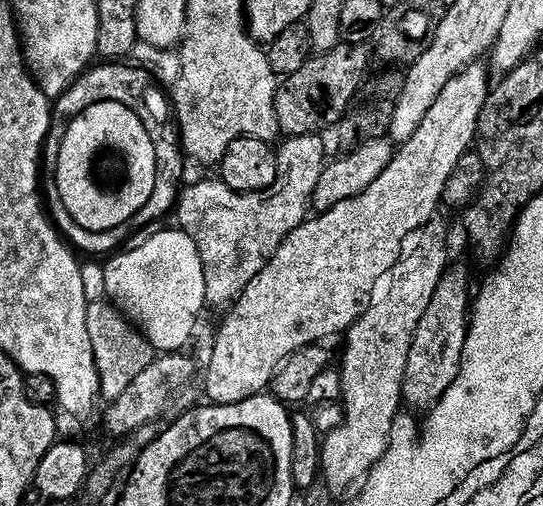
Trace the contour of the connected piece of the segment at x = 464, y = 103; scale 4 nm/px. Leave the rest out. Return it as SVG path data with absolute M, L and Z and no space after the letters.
M481 61L472 63L454 79L447 81L443 93L435 97L435 105L427 109L427 117L423 117L419 129L415 129L415 134L394 150L393 160L387 169L383 169L383 173L379 173L371 189L351 201L339 201L335 209L306 219L299 229L286 237L263 273L259 273L259 277L247 285L237 302L228 308L229 316L217 331L217 340L209 355L209 368L205 371L205 391L209 394L210 404L235 405L253 395L262 394L272 384L273 374L296 351L324 344L324 339L332 335L344 336L355 321L363 317L373 302L375 285L399 261L403 241L407 241L415 229L426 227L436 216L433 214L437 207L442 206L443 189L447 189L447 181L455 165L459 165L459 157L474 146L479 117L491 90L491 71L483 64Z

